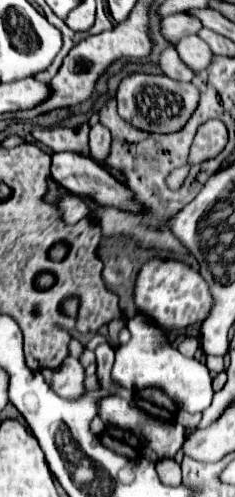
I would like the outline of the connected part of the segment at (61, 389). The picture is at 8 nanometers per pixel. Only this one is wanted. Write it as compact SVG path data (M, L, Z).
M66 357L66 361L54 371L52 389L62 397L78 397L84 391L84 367L78 359Z

